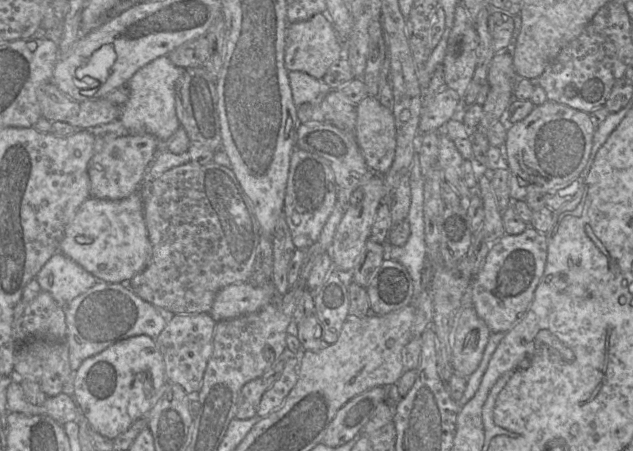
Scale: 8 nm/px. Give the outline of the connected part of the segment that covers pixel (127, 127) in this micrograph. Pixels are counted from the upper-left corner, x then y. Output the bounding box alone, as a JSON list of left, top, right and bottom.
[118,55,185,142]

